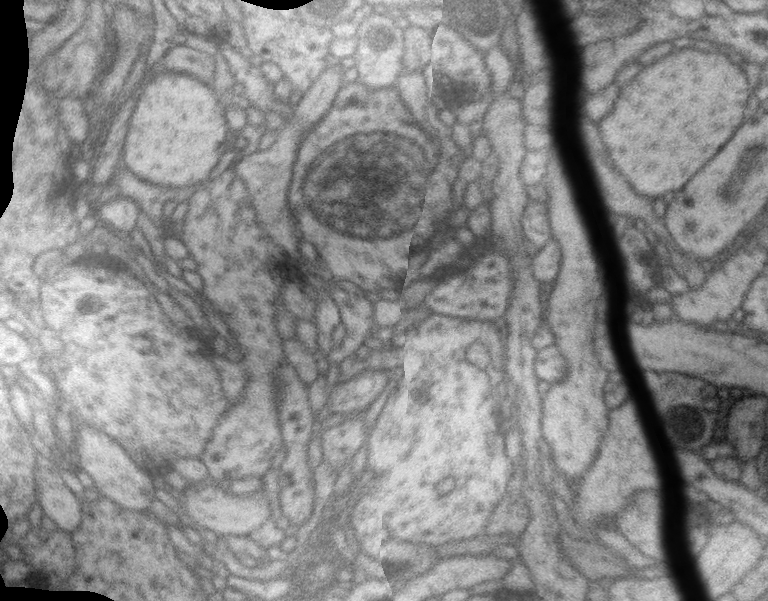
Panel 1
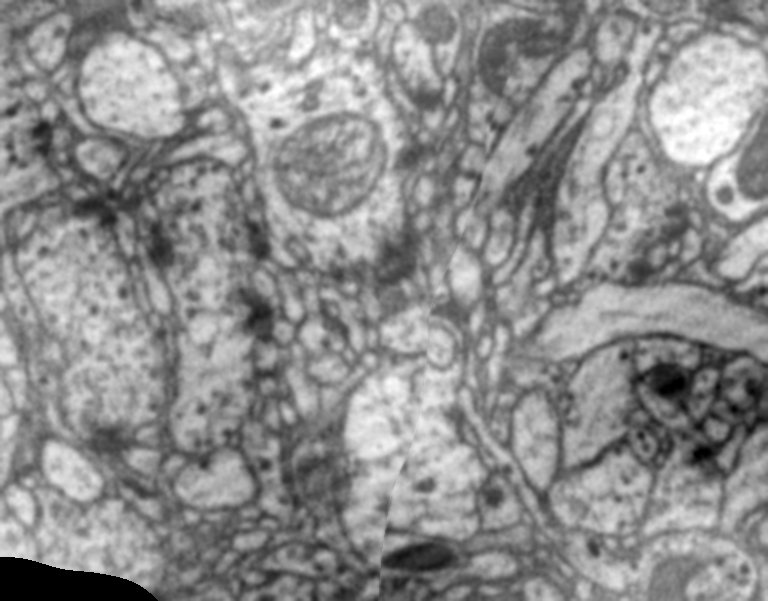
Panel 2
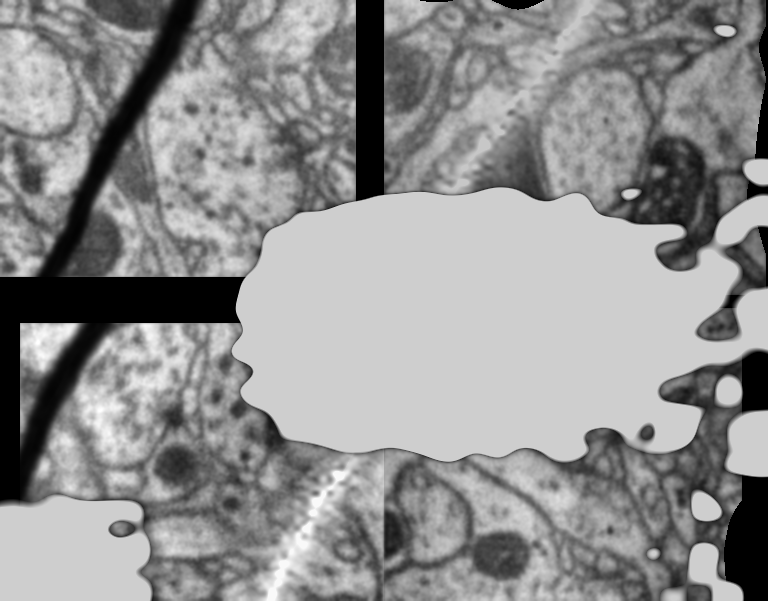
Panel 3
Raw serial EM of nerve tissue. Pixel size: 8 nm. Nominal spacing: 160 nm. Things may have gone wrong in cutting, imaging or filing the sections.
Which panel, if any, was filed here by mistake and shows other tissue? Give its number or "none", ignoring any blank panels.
none

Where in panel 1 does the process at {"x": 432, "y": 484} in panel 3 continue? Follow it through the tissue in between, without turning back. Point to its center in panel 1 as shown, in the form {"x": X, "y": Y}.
{"x": 575, "y": 413}

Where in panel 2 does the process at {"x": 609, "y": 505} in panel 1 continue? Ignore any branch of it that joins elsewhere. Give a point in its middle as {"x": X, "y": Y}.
{"x": 602, "y": 392}

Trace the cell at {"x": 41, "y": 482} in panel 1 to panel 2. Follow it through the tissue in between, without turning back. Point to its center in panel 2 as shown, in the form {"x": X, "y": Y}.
{"x": 21, "y": 501}

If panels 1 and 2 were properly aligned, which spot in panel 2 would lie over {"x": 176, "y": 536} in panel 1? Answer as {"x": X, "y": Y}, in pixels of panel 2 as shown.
{"x": 128, "y": 516}

